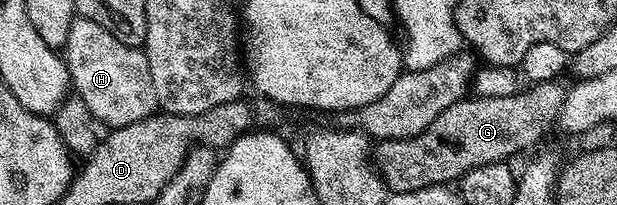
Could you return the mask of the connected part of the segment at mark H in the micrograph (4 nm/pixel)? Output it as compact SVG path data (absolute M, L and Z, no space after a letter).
M83 18L73 20L70 38L63 46L62 55L68 66L75 95L79 96L82 102L86 102L86 106L90 106L90 114L101 125L108 124L109 129L130 126L157 111L158 105L154 94L154 82L150 78L147 52L126 46L126 42L118 42L118 38L114 38L110 30L98 26L98 22L90 22Z

